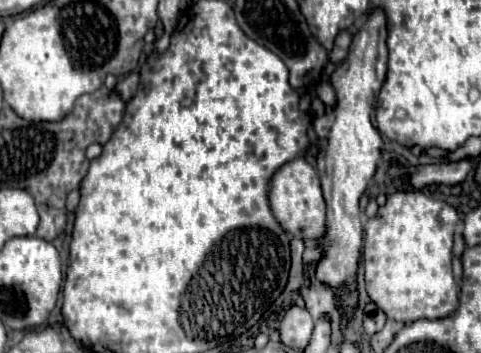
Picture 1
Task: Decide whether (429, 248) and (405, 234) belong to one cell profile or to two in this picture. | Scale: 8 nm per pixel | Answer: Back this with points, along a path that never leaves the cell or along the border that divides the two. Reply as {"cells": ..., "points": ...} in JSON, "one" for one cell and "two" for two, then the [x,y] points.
{"cells":"one","points":[[436,242],[426,237],[419,252]]}

